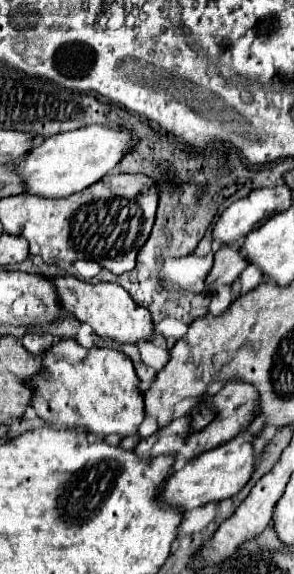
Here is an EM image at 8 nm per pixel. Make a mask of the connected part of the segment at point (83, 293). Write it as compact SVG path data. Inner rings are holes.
M49 276L63 310L73 314L79 322L85 322L101 338L113 338L119 344L135 344L139 340L149 340L153 334L151 314L143 306L135 304L131 296L117 284L85 284L75 276Z

